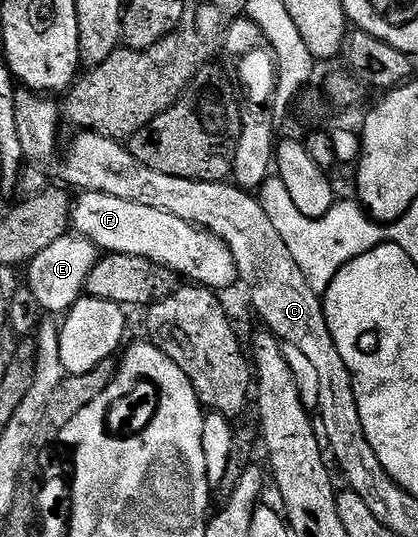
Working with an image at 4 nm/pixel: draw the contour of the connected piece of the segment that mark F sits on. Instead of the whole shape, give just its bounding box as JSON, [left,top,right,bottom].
[71,191,239,290]

